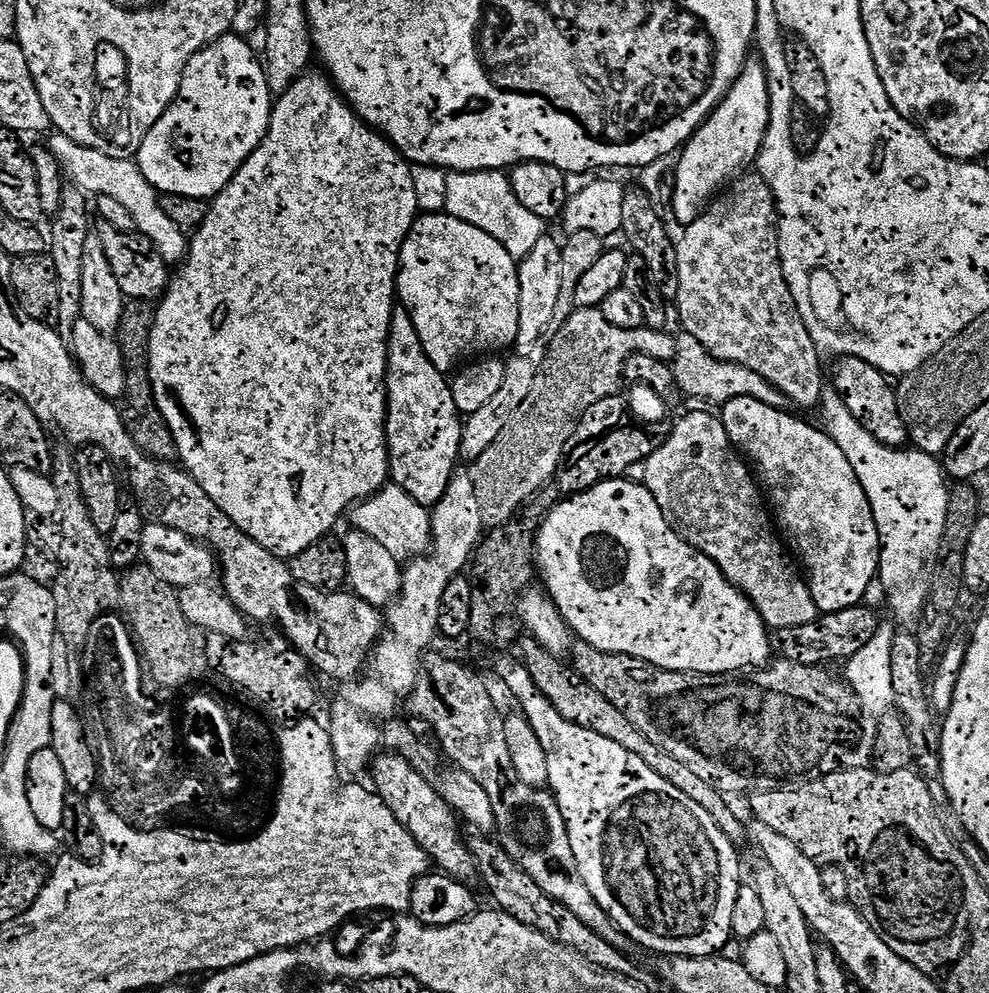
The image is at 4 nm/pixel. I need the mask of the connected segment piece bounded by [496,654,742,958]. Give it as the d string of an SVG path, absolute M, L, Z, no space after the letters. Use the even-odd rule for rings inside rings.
M504 654L499 657L496 672L508 692L520 703L519 711L534 730L542 750L546 750L547 787L556 797L570 834L570 850L578 862L582 882L590 886L590 894L606 910L613 924L628 937L633 945L641 944L661 957L714 956L723 953L728 940L733 939L732 919L734 898L742 883L737 845L732 844L718 830L714 818L686 798L678 786L666 782L662 774L654 774L638 754L630 754L618 742L594 734L574 722L566 722L554 706L534 686L530 670L519 659Z

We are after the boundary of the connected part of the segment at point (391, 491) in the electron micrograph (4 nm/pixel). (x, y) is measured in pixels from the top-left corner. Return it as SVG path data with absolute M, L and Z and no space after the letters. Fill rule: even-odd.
M385 486L373 496L361 500L351 509L350 517L354 523L355 531L370 534L374 542L386 546L394 558L404 562L409 558L419 558L433 547L432 518L429 509L420 504L405 488Z

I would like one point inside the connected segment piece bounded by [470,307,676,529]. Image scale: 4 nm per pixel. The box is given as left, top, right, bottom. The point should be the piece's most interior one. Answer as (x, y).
(585, 361)

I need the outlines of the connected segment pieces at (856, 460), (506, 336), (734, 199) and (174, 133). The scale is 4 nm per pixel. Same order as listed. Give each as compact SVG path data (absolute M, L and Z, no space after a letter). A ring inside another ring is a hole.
M835 394L823 397L824 424L832 440L854 466L862 490L870 502L880 535L880 570L878 577L888 595L891 619L900 626L917 623L928 597L933 566L936 565L942 534L949 510L950 486L943 465L935 456L917 448L890 448L876 442L861 424L853 421L843 400Z
M447 214L417 215L412 229L408 231L408 237L404 239L404 245L400 247L396 291L399 303L414 322L414 330L418 330L418 338L426 350L426 358L430 358L439 372L451 373L473 358L480 358L485 354L500 354L503 348L511 349L515 345L518 338L516 307L520 301L517 265L518 261L506 254L506 246L490 238L490 234L478 230L478 226L470 226Z
M745 174L731 185L719 198L708 205L700 217L694 223L687 225L684 232L675 241L676 257L678 258L678 292L674 301L674 307L680 311L680 320L683 331L689 332L714 358L725 360L738 366L746 366L754 370L754 374L762 374L770 386L778 389L785 398L793 405L797 404L800 408L812 408L821 403L822 397L826 392L826 372L820 369L820 359L822 353L816 344L810 338L810 330L806 330L806 322L802 322L802 314L798 314L798 306L790 294L790 286L784 277L782 262L780 261L780 233L778 231L778 217L776 214L776 199L772 196L770 186L759 176L759 174Z
M237 34L220 37L203 48L184 67L180 92L172 105L164 109L162 118L146 134L134 159L142 174L157 192L165 196L185 196L211 201L234 178L234 174L248 161L268 132L270 91L263 76L263 66L257 53Z

